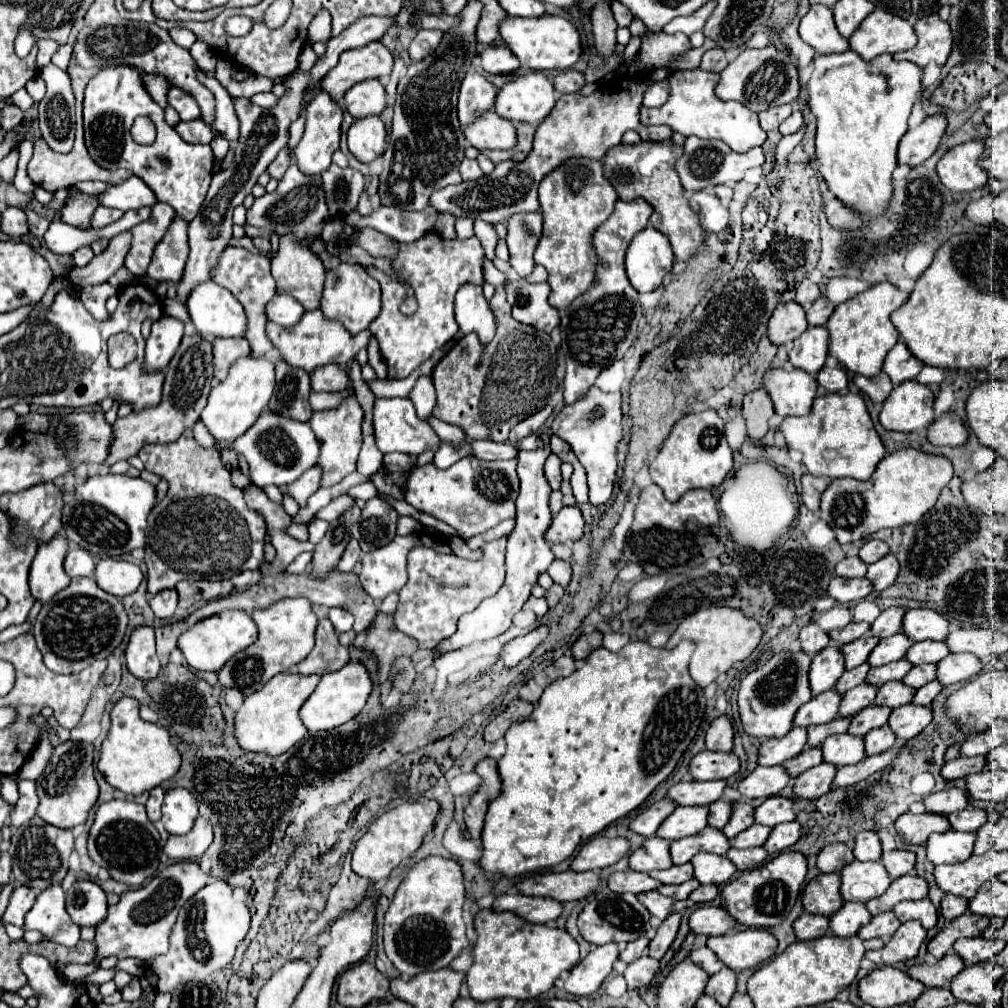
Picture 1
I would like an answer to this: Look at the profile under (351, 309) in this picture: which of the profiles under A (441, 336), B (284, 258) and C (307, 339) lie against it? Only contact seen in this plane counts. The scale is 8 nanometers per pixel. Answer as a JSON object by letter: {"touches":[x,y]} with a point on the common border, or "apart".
{"A":{"touches":[380,294]},"B":{"touches":[322,288]},"C":{"touches":[341,324]}}

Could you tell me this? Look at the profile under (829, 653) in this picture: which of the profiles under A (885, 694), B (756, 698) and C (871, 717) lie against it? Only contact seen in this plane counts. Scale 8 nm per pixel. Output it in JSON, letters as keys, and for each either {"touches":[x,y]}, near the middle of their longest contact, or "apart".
{"A":"apart","B":{"touches":[808,676]},"C":"apart"}

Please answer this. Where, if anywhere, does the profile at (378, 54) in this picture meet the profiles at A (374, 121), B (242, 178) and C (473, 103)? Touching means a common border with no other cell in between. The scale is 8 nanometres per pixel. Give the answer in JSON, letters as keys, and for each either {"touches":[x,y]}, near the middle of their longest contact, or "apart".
{"A":"apart","B":{"touches":[342,52]},"C":"apart"}

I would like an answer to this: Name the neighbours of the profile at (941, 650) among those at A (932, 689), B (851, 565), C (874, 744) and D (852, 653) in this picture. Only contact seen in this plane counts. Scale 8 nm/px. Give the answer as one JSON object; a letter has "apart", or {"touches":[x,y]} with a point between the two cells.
{"A":"apart","B":"apart","C":"apart","D":"apart"}

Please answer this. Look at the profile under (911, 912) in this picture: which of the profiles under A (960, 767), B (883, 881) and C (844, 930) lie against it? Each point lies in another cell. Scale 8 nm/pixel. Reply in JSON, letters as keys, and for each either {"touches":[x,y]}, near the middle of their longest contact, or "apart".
{"A":"apart","B":"apart","C":"apart"}

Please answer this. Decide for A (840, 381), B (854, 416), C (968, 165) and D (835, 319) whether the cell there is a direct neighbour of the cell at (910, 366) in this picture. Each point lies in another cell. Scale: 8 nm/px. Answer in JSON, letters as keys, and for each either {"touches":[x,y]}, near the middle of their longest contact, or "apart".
{"A":"apart","B":"apart","C":"apart","D":{"touches":[887,353]}}

